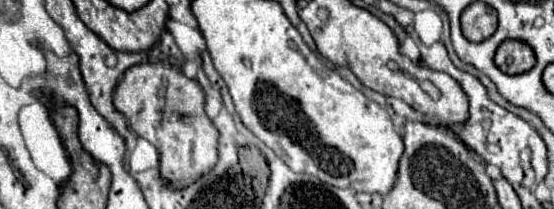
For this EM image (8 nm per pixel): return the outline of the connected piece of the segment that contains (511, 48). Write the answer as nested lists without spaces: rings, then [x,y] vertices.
[[[505,39],[495,55],[495,63],[503,73],[525,73],[535,65],[535,51],[517,39]]]

